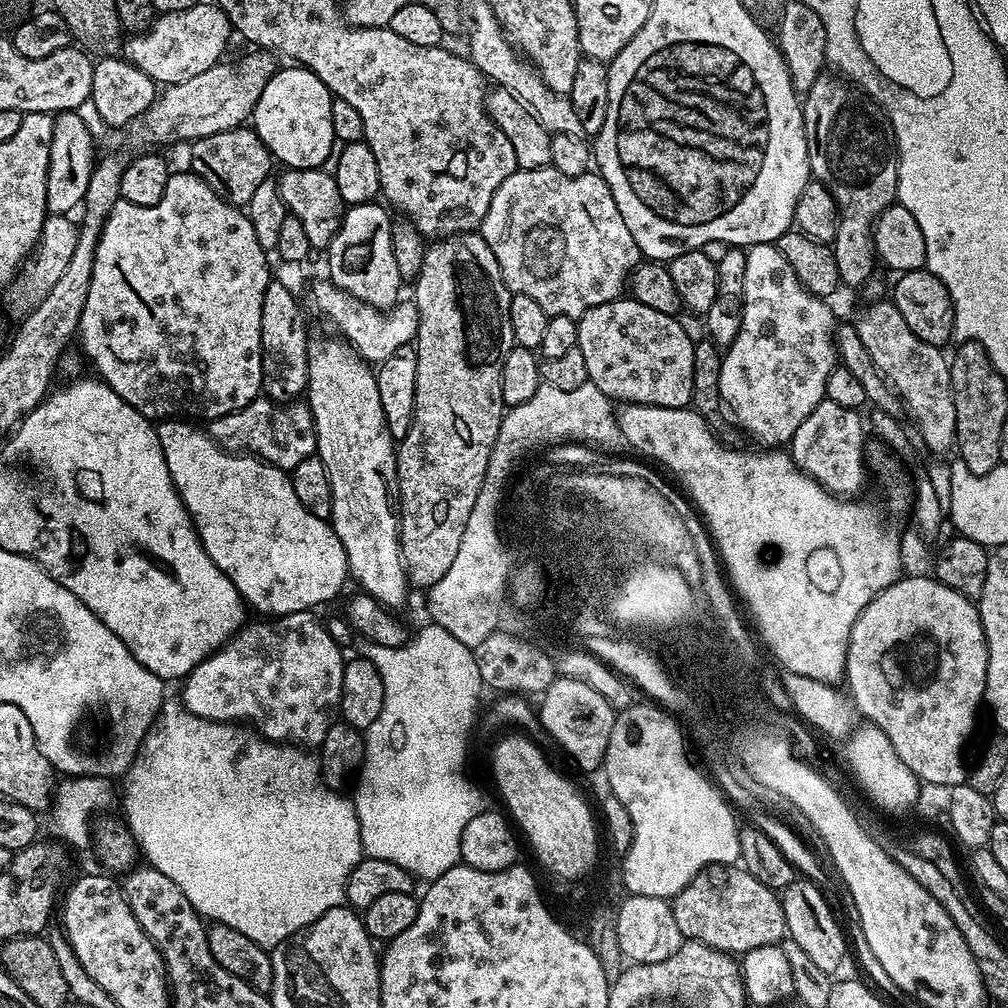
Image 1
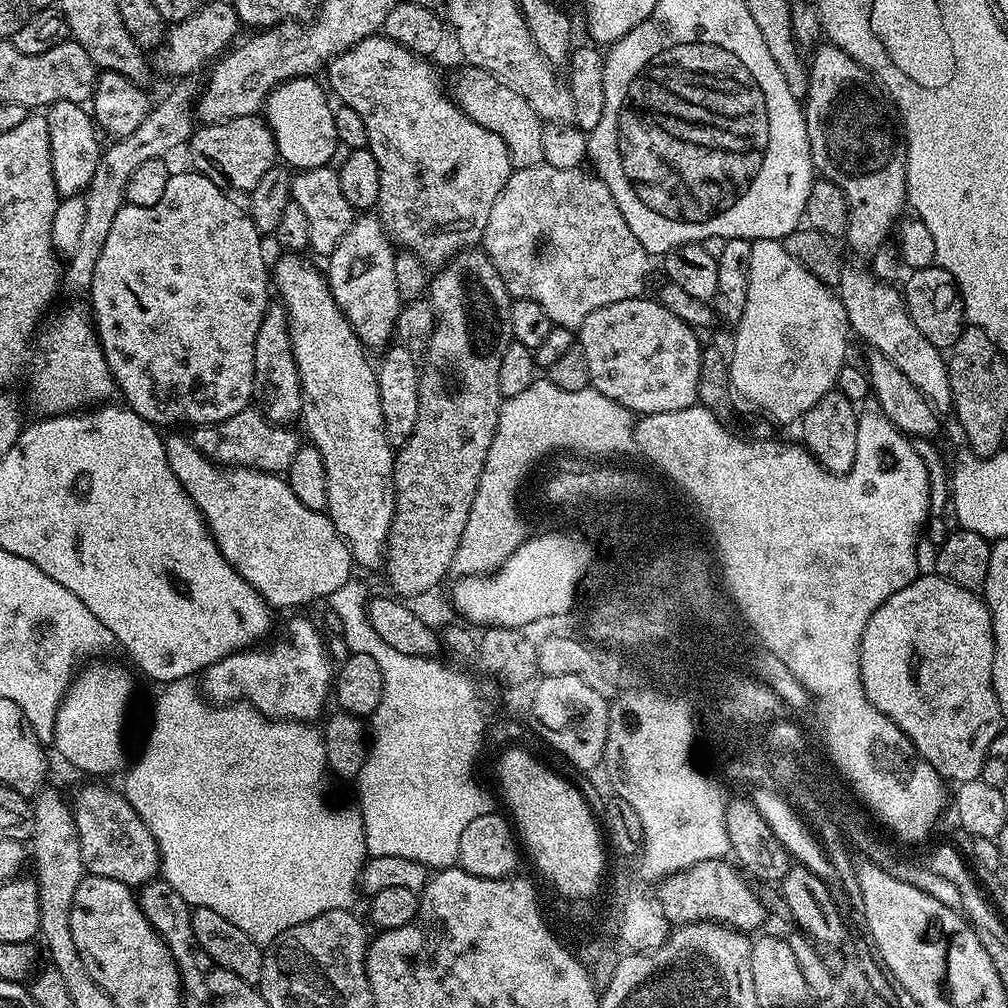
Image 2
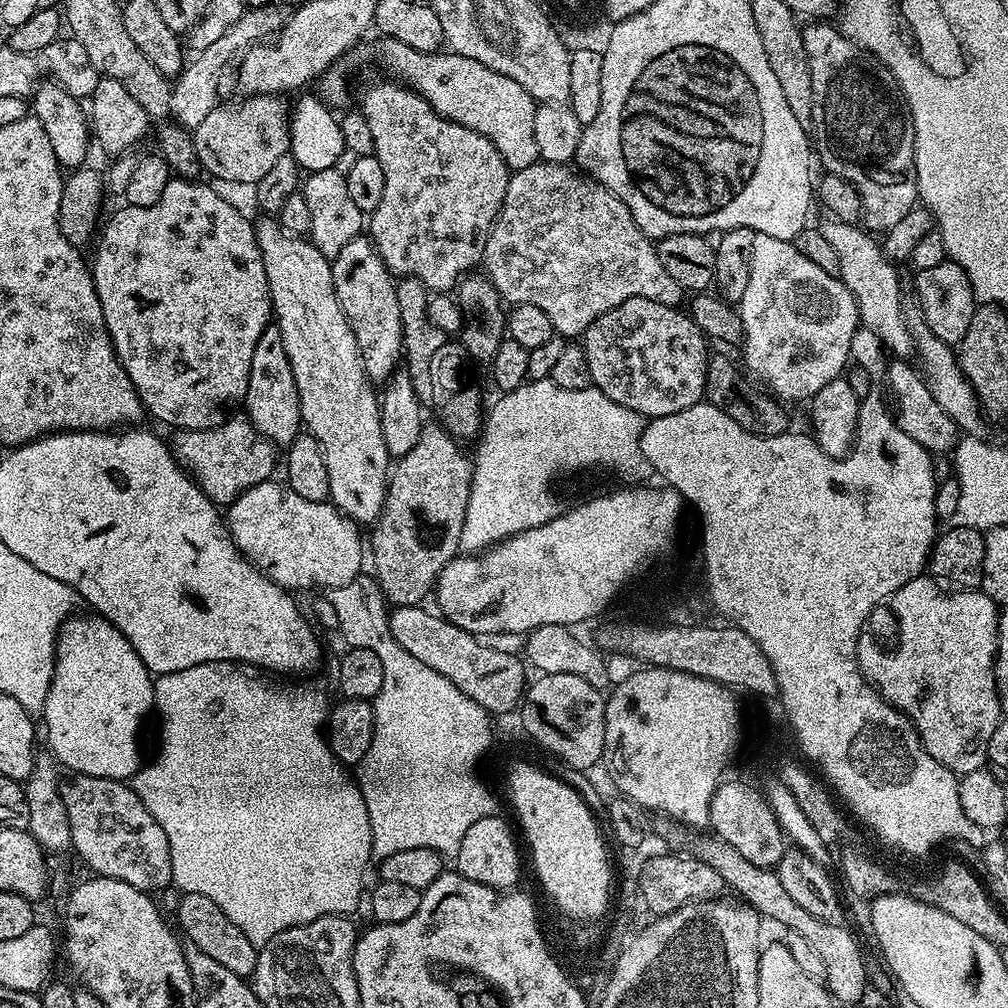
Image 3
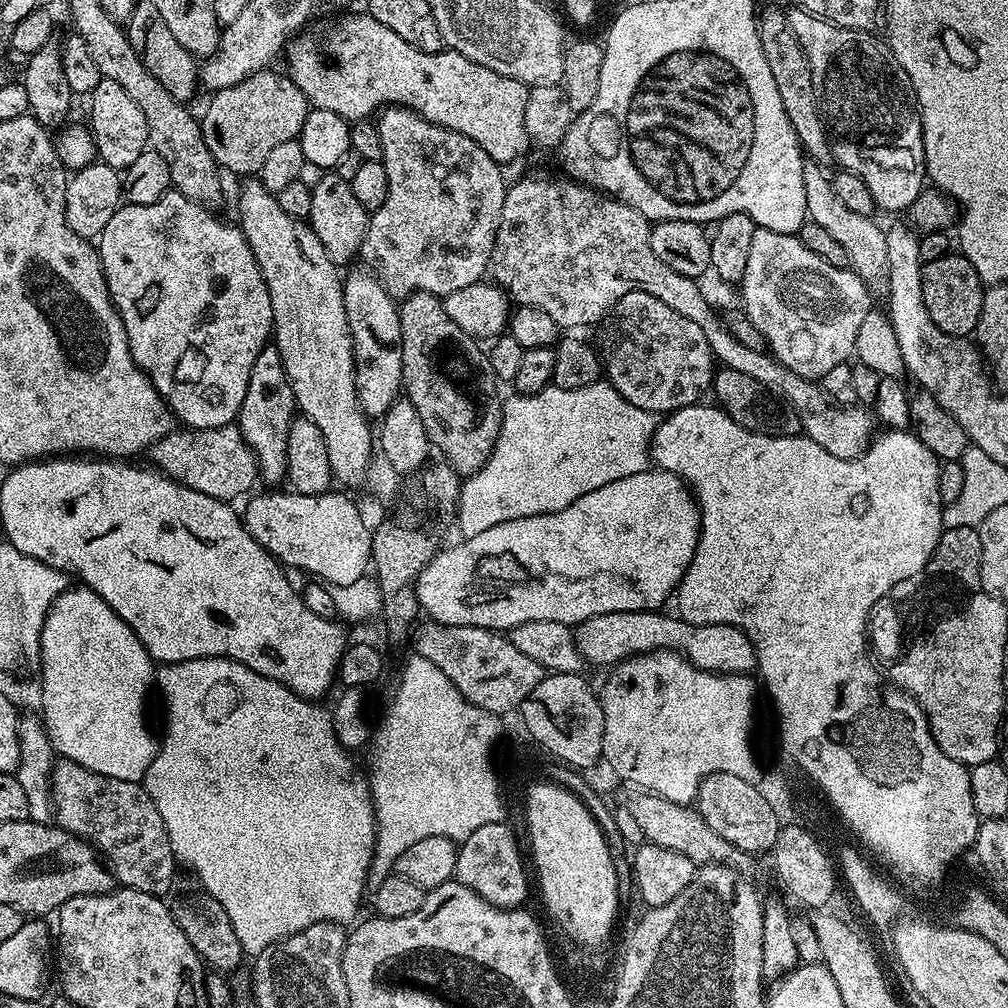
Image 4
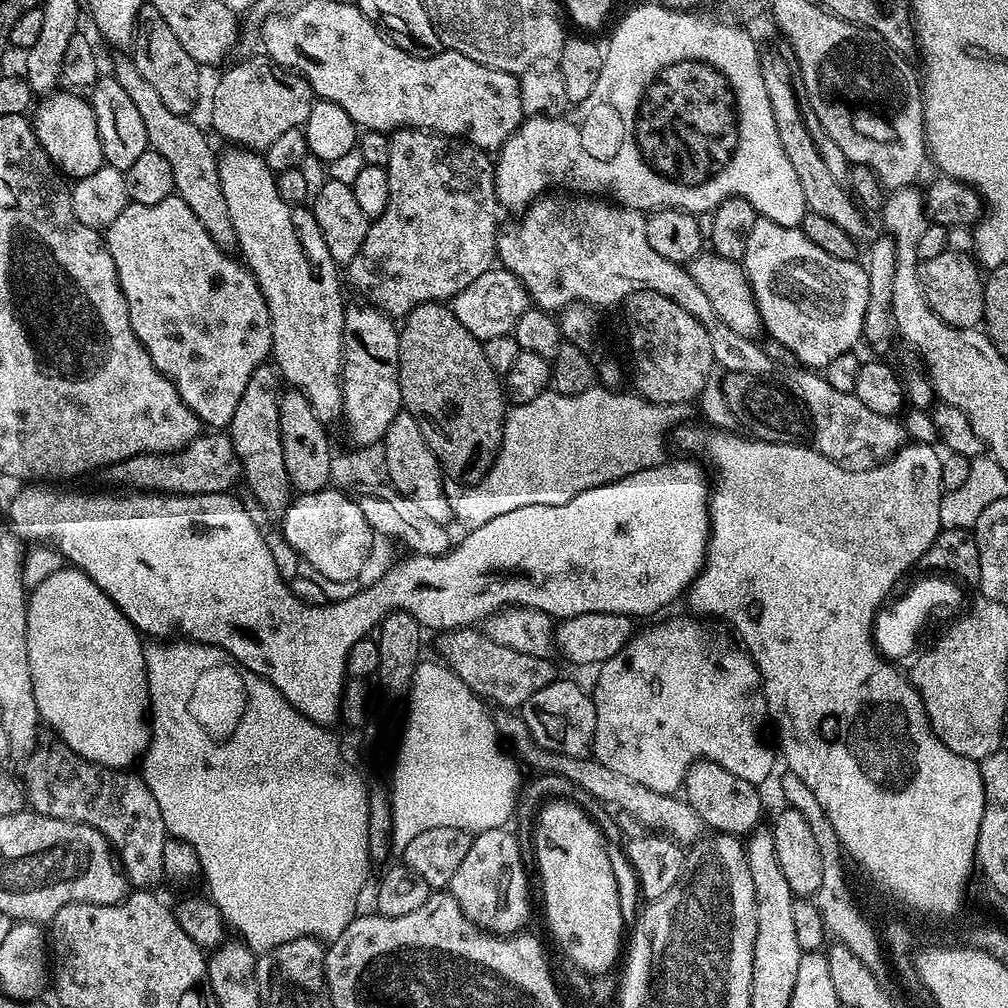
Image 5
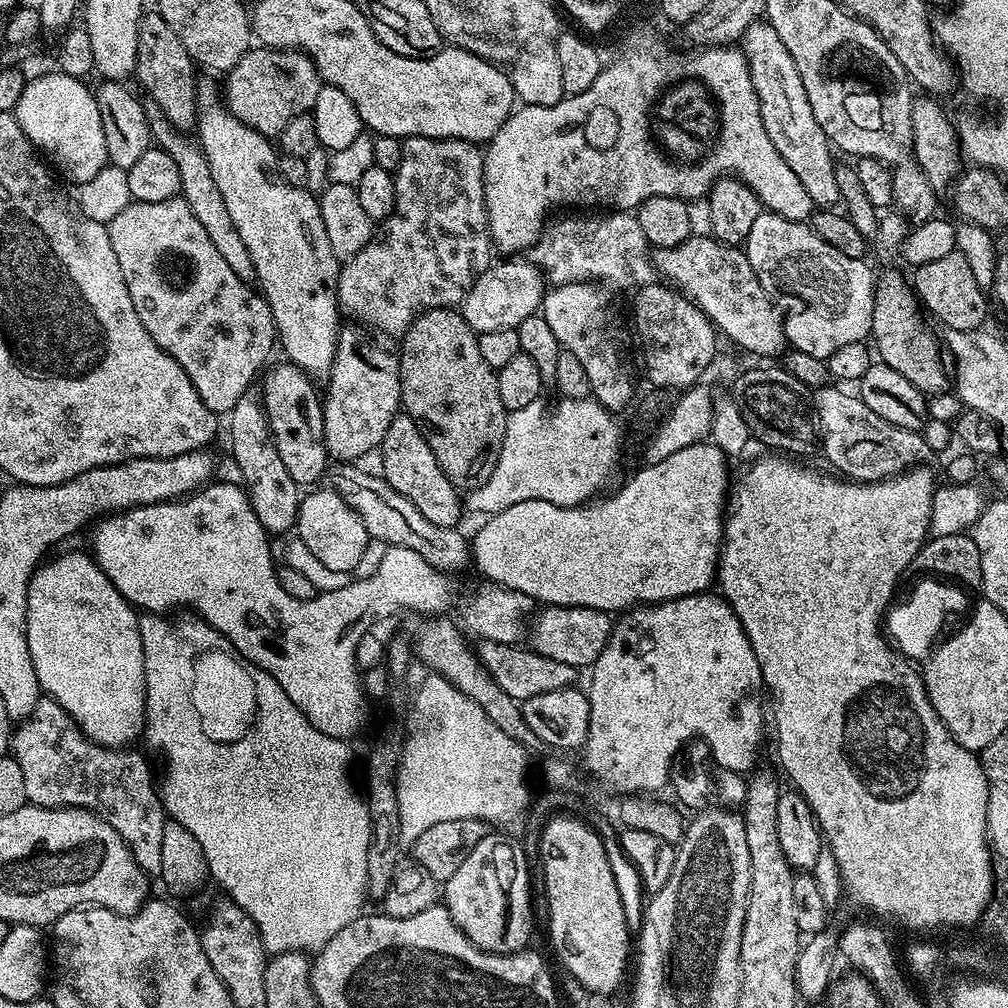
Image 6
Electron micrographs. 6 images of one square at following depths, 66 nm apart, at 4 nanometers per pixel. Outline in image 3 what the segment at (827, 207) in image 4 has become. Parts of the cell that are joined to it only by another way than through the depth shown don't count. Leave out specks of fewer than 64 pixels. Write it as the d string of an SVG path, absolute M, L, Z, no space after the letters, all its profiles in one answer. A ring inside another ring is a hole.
M824 218L824 221L819 221L818 227L829 240L830 247L838 253L838 275L850 294L854 294L861 325L872 330L893 357L911 357L914 352L912 335L908 321L904 319L906 301L900 297L900 278L896 274L898 268L884 256L881 241L860 224L847 224L835 218Z

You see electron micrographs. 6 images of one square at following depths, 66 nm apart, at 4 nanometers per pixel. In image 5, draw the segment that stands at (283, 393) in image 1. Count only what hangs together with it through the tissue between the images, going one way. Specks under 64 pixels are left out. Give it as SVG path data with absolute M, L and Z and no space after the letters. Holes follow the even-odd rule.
M265 362L256 367L246 382L246 391L242 393L234 418L229 422L226 434L232 439L234 450L240 459L240 470L243 483L248 483L252 496L268 512L283 513L294 499L294 489L286 474L286 458L282 458L282 430L280 429L280 397L282 395L282 377L271 363Z

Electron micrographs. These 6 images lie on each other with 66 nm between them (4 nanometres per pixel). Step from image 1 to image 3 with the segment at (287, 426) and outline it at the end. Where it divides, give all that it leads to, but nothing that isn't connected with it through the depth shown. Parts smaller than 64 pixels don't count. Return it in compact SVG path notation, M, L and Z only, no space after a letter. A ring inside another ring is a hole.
M229 415L228 419L213 428L177 428L171 433L172 457L217 506L227 506L247 488L273 479L272 471L276 468L277 445L258 434L247 415L236 415Z

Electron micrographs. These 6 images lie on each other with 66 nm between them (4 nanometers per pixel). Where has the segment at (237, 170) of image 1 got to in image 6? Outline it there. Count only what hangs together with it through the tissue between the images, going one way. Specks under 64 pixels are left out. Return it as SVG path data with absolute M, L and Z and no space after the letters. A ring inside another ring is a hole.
M263 46L253 47L226 74L228 80L224 84L224 97L222 103L234 118L238 118L246 126L258 130L258 134L269 138L279 137L282 130L294 118L311 113L314 102L318 102L318 90L322 87L322 81L316 64L307 54L299 50L286 48L265 48Z

